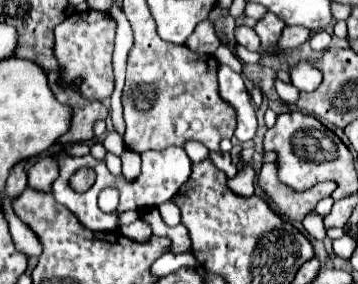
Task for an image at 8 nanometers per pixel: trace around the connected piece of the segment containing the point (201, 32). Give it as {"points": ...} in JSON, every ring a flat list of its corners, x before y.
{"points":[[205,19,205,21,201,21,197,27,195,27,195,31,191,33,191,37,187,39,187,43,185,43,189,49,193,49,195,53,215,53,215,49,221,45,221,41,219,41,219,37,215,35,215,27,213,27,213,23,209,21,209,19]]}

